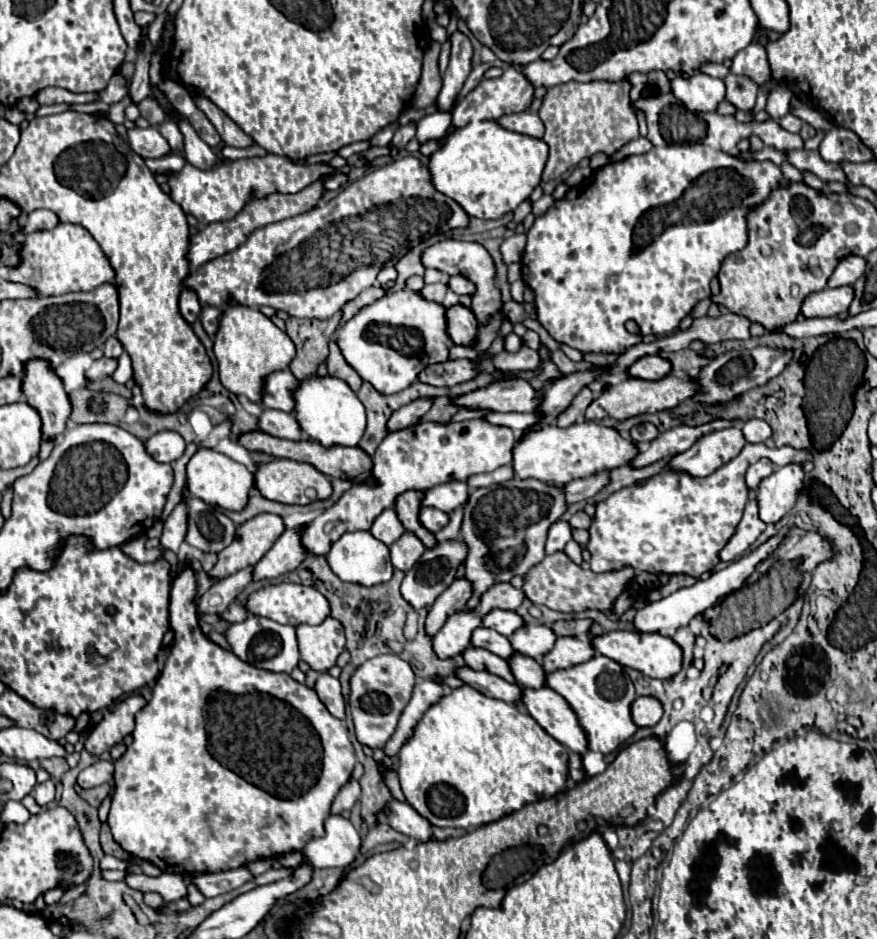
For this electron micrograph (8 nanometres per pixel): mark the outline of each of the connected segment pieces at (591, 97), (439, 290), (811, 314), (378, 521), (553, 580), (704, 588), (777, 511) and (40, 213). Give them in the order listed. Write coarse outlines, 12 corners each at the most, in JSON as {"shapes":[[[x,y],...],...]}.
{"shapes":[[[629,80],[567,82],[539,110],[545,182],[639,138]],[[445,282],[427,284],[421,294],[427,300],[443,302]],[[851,286],[823,288],[803,300],[805,318],[845,314]],[[387,508],[375,518],[369,532],[391,544],[405,532],[397,512]],[[565,552],[525,574],[533,604],[607,612],[635,570],[595,574]],[[777,548],[749,556],[693,586],[637,610],[639,632],[673,634],[719,598],[739,590],[755,564]],[[799,464],[777,468],[757,488],[759,518],[779,522],[803,488]],[[33,210],[25,232],[51,230],[59,218],[51,210]]]}

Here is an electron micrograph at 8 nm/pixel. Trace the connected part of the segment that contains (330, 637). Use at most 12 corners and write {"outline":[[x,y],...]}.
{"outline":[[331,616],[297,626],[301,660],[327,672],[345,650],[343,624]]}

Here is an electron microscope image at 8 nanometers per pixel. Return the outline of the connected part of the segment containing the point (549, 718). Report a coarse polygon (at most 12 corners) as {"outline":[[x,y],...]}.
{"outline":[[523,688],[527,714],[577,754],[587,738],[575,712],[555,690]]}

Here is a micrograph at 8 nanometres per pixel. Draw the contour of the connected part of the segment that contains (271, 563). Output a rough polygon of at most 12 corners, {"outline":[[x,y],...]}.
{"outline":[[305,524],[289,528],[255,564],[255,580],[293,572],[309,556]]}

